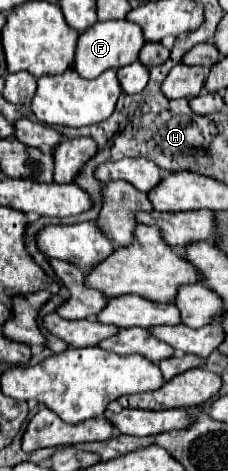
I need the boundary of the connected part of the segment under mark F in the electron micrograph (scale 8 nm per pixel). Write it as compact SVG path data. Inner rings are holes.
M120 19L120 21L98 21L90 29L86 29L80 35L80 39L78 39L74 69L84 79L96 79L106 69L120 69L124 65L130 65L130 63L138 61L138 53L140 53L140 49L142 49L144 43L146 41L144 41L142 29L136 23L128 21L128 19Z

